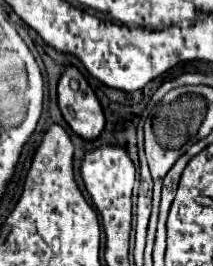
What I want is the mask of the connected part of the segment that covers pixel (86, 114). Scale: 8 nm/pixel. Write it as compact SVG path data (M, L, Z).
M68 67L58 81L58 105L68 127L84 141L96 141L104 131L102 107L76 67Z

